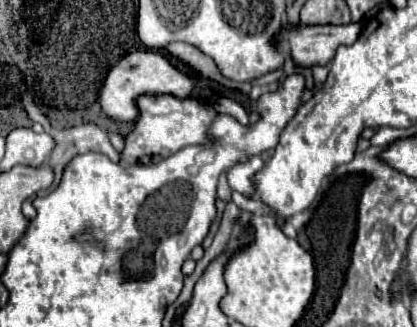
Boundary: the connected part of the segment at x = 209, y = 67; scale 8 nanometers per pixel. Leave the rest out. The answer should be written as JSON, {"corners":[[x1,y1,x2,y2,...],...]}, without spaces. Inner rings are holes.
{"corners":[[170,43,166,49,168,49,170,55,178,57,180,61,184,61,192,69,196,69,204,79,212,79,212,81,216,81,216,83,220,83,220,85,224,85,228,89,236,89,236,91,240,91,244,95,250,93,250,85,248,83,236,83,236,81,230,81,224,75,220,75,216,63,208,55,204,55,202,51,192,47,190,43]]}

